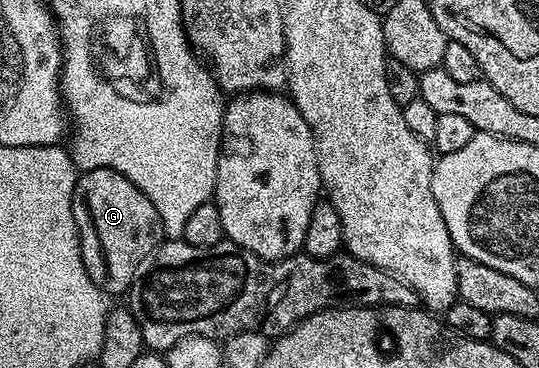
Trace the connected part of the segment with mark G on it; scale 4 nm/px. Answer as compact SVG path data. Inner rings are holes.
M95 168L78 173L77 187L73 189L73 219L81 241L85 271L91 280L95 280L98 288L109 296L132 288L133 281L142 277L163 241L155 204L151 204L151 200L147 200L147 196L143 196L143 192L139 192L131 180L127 180L127 176L111 168Z

